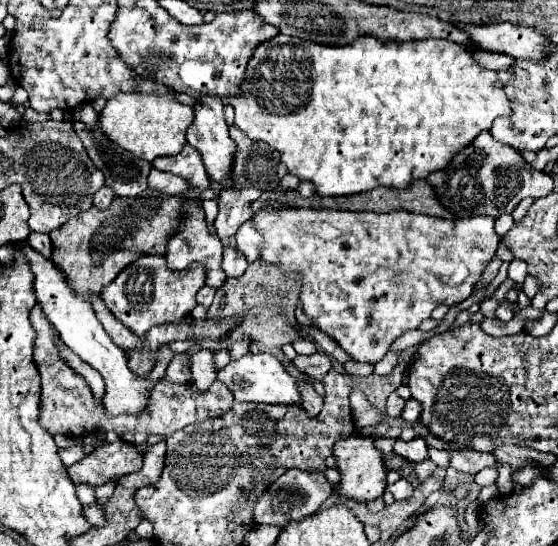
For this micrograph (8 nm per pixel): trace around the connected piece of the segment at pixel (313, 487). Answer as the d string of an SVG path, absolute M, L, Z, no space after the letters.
M287 470L277 482L269 486L269 490L255 504L255 522L285 528L289 522L297 522L309 514L315 514L319 506L331 496L333 484L319 472L303 472L303 470Z

